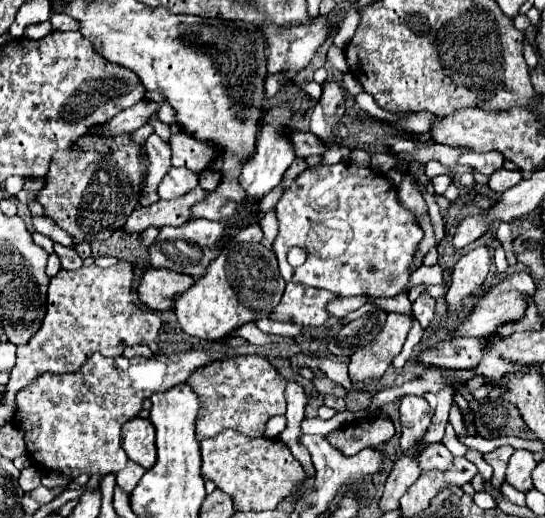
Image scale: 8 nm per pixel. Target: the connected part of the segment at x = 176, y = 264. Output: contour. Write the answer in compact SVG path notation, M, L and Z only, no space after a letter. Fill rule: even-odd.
M200 217L190 219L182 227L162 227L154 243L148 247L150 265L180 271L190 277L200 277L204 273L204 267L220 253L220 247L216 247L216 241L222 237L224 229L226 225L222 221L208 221Z

